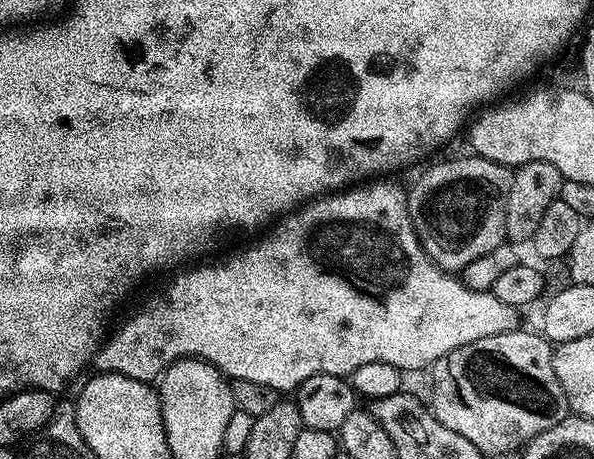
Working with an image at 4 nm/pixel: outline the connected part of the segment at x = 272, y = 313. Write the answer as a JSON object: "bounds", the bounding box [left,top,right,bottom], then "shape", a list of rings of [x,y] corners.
{"bounds":[92,180,519,392],"shape":[[[366,180],[361,184],[351,185],[349,188],[343,188],[337,192],[327,193],[325,196],[319,196],[299,207],[296,212],[290,212],[281,219],[283,220],[279,226],[274,226],[267,232],[266,238],[262,238],[259,242],[251,244],[247,250],[242,250],[239,254],[230,254],[223,262],[210,262],[207,266],[194,266],[191,270],[186,270],[183,274],[178,274],[170,282],[170,287],[167,288],[163,294],[158,294],[155,298],[150,298],[114,335],[107,337],[105,341],[99,345],[97,354],[92,359],[92,366],[95,371],[104,374],[123,374],[124,376],[131,378],[132,380],[140,380],[141,382],[153,383],[155,380],[161,379],[163,372],[166,371],[172,365],[173,362],[177,362],[180,358],[200,358],[203,362],[211,362],[215,368],[221,370],[226,375],[227,379],[233,380],[239,378],[240,380],[256,380],[256,384],[268,384],[273,390],[279,392],[297,391],[304,380],[308,380],[308,376],[316,376],[317,374],[340,374],[348,376],[352,372],[356,372],[356,368],[360,368],[364,364],[372,364],[373,362],[383,362],[384,364],[392,364],[397,370],[403,372],[409,372],[409,370],[422,370],[425,368],[433,367],[434,363],[440,361],[448,352],[452,352],[456,348],[460,348],[464,344],[472,344],[472,340],[484,340],[484,336],[496,336],[497,334],[503,334],[509,330],[515,329],[519,325],[518,314],[519,311],[515,307],[504,304],[489,290],[473,290],[468,288],[462,283],[461,277],[455,276],[453,273],[444,272],[442,267],[438,265],[434,259],[428,256],[428,252],[420,244],[418,239],[418,233],[414,230],[414,221],[410,218],[410,207],[408,205],[407,191],[402,191],[400,187],[394,182],[382,182],[386,180]]]}

